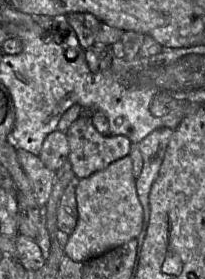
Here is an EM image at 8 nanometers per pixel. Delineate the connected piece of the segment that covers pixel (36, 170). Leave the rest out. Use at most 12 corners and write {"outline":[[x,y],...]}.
{"outline":[[23,149],[17,159],[36,201],[46,206],[56,172]]}

